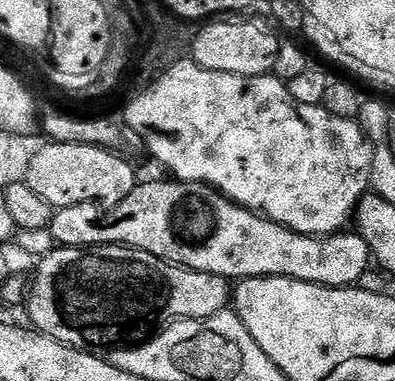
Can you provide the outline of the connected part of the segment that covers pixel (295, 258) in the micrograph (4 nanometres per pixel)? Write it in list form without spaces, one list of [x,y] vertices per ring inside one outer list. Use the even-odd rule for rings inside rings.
[[[142,182],[134,187],[133,192],[126,199],[102,211],[99,210],[97,203],[62,207],[50,221],[47,235],[54,239],[54,244],[62,247],[100,247],[102,245],[137,247],[140,251],[146,251],[155,257],[167,260],[168,263],[177,263],[180,267],[203,273],[221,275],[230,281],[280,277],[298,279],[320,287],[351,287],[360,284],[363,273],[370,270],[369,246],[359,234],[338,233],[328,237],[301,235],[283,225],[272,223],[270,219],[257,214],[256,211],[248,211],[246,207],[240,207],[238,203],[225,198],[220,191],[215,191],[203,183],[168,182]]]

